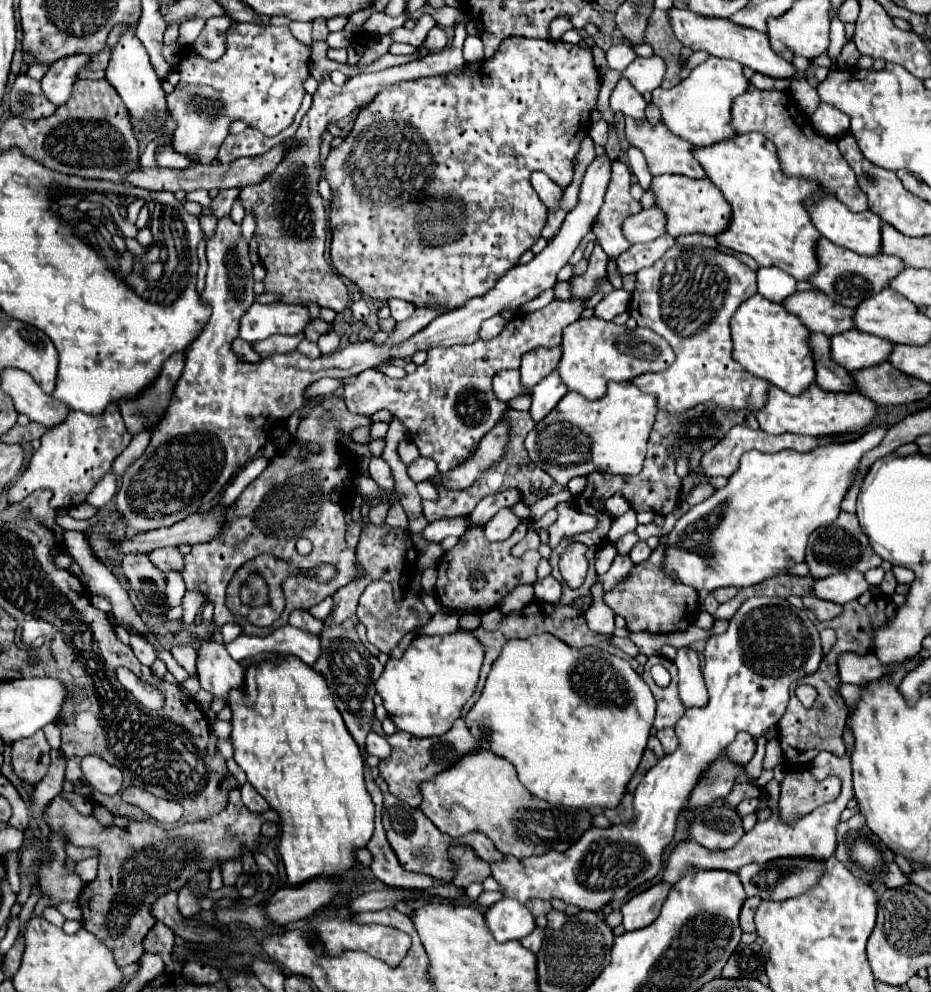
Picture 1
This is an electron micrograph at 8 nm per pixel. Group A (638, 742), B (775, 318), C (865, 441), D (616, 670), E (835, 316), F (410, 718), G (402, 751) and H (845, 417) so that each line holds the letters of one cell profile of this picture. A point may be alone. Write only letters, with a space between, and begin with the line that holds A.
A D
B
C
E
F
G
H

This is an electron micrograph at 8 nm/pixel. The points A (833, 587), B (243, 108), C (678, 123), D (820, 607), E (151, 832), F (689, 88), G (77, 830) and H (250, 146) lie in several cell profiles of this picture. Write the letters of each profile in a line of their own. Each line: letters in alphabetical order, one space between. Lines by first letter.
A
B
C F
D
E G
H

